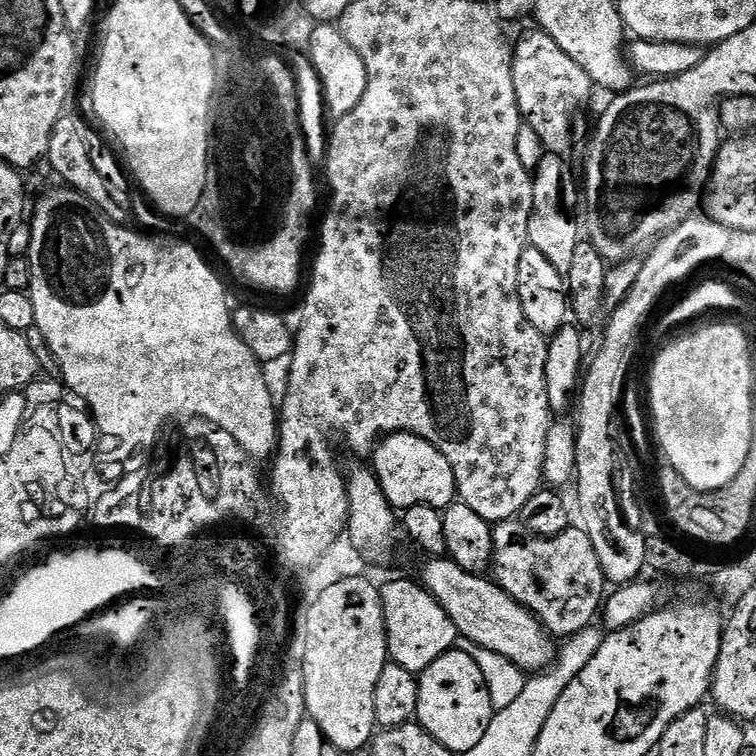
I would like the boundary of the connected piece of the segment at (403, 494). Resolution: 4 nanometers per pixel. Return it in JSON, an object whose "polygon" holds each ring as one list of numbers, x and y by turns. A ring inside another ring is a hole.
{"polygon":[[409,432,385,435,370,457,370,467,393,509,407,510,425,504,443,510,457,499,456,479,450,462,446,462,443,454,420,436]]}

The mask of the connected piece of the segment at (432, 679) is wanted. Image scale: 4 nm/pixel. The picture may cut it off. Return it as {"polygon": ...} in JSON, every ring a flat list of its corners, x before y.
{"polygon":[[453,650,442,654,438,662,419,673,418,679,420,685,415,719,453,754,474,750,474,746,482,742,482,734,486,734,486,726,490,726,494,715,490,690,486,690,486,682,482,678,482,670,478,670,478,662,474,662,470,654]]}

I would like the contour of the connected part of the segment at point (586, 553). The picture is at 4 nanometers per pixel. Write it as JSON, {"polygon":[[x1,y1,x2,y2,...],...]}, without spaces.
{"polygon":[[502,520,492,529,495,583,533,612,553,637,573,636,586,627,584,604,599,609,606,596,602,566,590,538,579,526,569,527,559,536,530,538,527,527,516,523,520,522]]}

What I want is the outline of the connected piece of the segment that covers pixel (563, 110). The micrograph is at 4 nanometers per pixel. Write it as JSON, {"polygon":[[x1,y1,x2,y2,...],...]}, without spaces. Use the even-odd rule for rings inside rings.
{"polygon":[[543,30,528,32,520,41,515,41,512,53,512,77,514,94,518,102,521,121,540,139,545,153,563,157,572,148,576,119,584,112,588,99,594,93,591,78,550,38]]}

